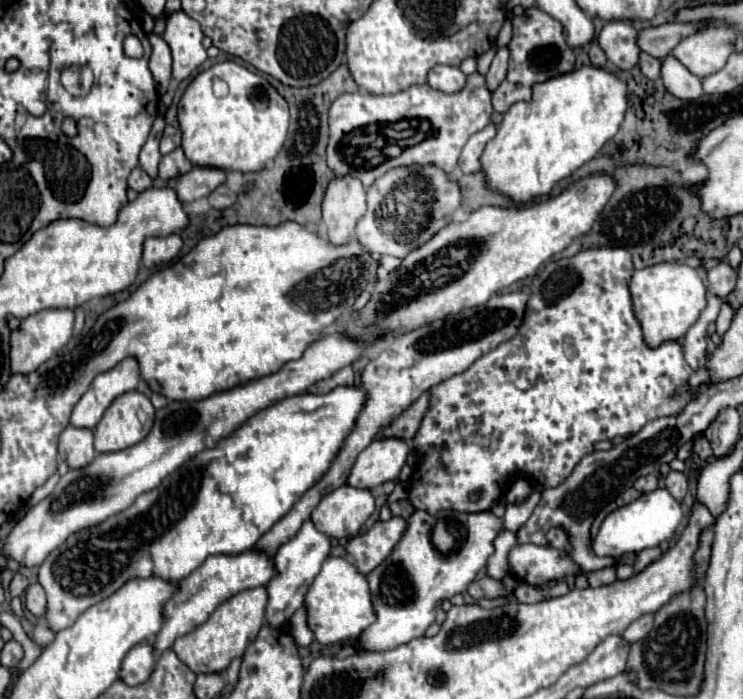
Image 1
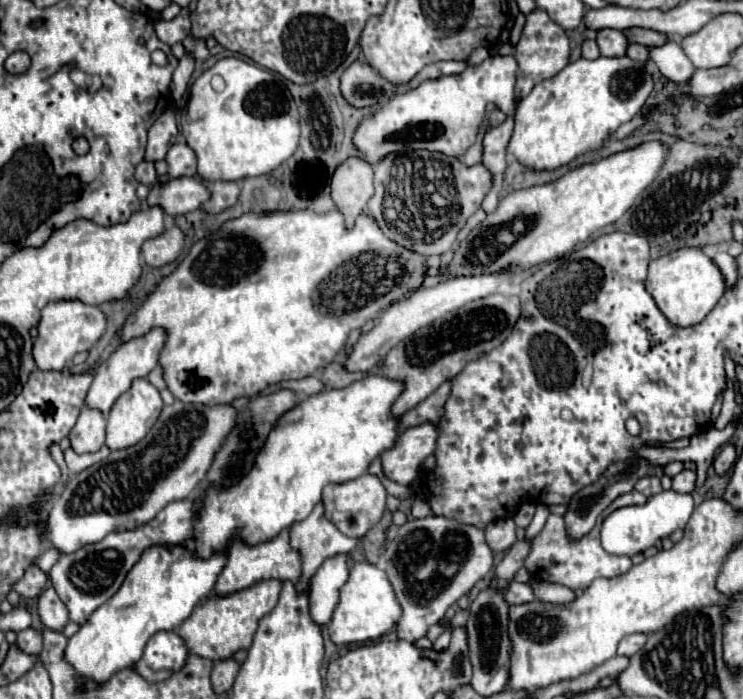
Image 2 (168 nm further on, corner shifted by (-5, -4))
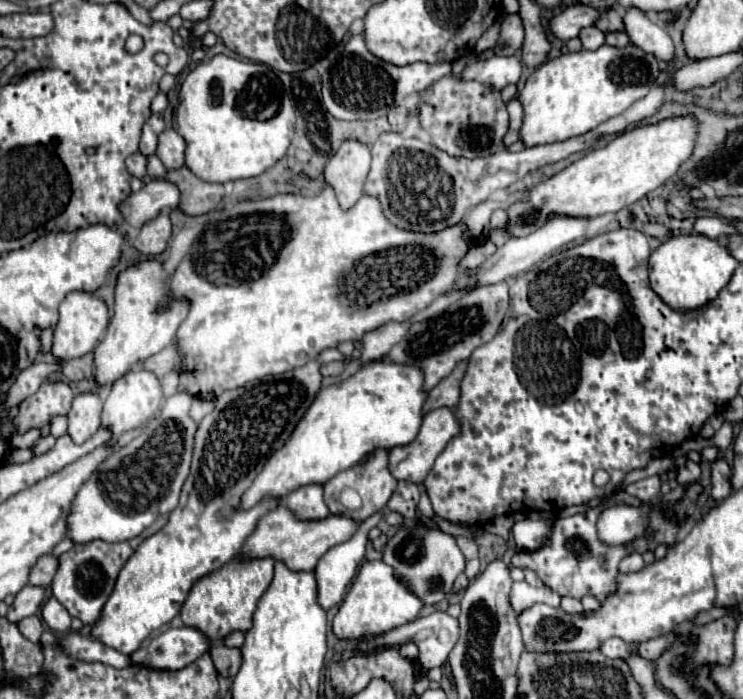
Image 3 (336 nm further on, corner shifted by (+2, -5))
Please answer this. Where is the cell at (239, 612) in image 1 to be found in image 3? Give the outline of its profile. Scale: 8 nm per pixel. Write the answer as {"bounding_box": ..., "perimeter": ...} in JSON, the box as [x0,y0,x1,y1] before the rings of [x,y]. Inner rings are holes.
{"bounding_box":[181,555,273,641],"perimeter":[[[237,555],[221,569],[203,575],[197,579],[181,607],[181,619],[187,627],[195,627],[203,631],[209,641],[219,641],[231,631],[247,631],[251,627],[253,613],[257,609],[257,601],[269,587],[273,579],[273,557],[243,557]]]}

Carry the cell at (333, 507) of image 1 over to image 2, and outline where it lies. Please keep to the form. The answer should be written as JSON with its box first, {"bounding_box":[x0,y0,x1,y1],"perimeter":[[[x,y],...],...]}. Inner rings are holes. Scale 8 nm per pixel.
{"bounding_box":[324,474,386,538],"perimeter":[[[362,474],[344,484],[328,484],[324,488],[324,512],[344,536],[362,538],[374,524],[380,522],[386,508],[386,488],[372,474]]]}

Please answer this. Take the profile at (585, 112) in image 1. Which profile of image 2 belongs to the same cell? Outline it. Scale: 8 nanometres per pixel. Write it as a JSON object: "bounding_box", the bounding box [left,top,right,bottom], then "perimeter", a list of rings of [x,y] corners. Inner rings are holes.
{"bounding_box":[508,56,654,172],"perimeter":[[[600,56],[596,60],[580,58],[576,62],[570,62],[556,76],[536,84],[532,92],[518,102],[514,114],[514,132],[512,140],[508,142],[508,154],[516,156],[516,160],[524,168],[534,172],[552,172],[560,166],[566,166],[576,158],[584,156],[586,152],[602,148],[612,138],[612,132],[616,132],[616,128],[620,128],[640,112],[640,108],[644,106],[646,98],[652,92],[652,86],[654,82],[646,66],[634,60],[630,62],[628,56],[624,58]]]}

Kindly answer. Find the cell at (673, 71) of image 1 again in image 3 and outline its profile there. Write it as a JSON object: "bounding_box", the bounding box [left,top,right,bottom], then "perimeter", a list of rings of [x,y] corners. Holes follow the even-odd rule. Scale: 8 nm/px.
{"bounding_box":[623,7,673,61],"perimeter":[[[629,7],[623,13],[623,25],[625,25],[625,33],[629,35],[631,43],[641,47],[647,53],[653,53],[655,57],[663,59],[663,61],[671,61],[673,59],[673,41],[667,35],[667,31],[649,19],[647,13],[643,13],[637,7]]]}

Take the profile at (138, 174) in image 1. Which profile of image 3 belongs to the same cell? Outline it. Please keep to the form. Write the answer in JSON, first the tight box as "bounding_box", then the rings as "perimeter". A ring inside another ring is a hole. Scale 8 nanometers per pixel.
{"bounding_box":[125,153,145,179],"perimeter":[[[133,153],[133,155],[127,157],[125,165],[127,165],[127,171],[129,171],[133,177],[139,177],[139,179],[145,177],[145,155]]]}

